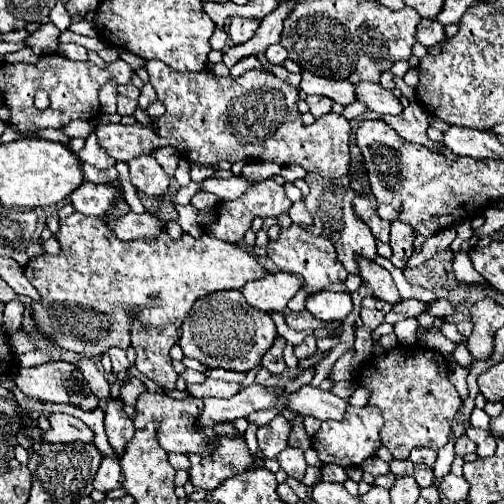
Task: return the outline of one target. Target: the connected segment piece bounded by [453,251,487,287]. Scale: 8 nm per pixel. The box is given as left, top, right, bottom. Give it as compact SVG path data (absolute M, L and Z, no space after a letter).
M459 251L453 259L453 273L455 273L455 279L465 283L465 285L487 285L485 279L473 269L471 265L471 259L467 255L467 251Z

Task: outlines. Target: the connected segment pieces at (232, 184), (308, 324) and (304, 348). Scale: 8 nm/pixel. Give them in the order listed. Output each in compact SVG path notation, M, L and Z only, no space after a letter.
M209 177L201 181L201 191L217 195L221 201L237 199L245 187L251 187L243 177L229 177L229 179L219 179L219 177Z
M289 311L289 313L285 313L285 323L291 329L295 329L295 331L301 331L301 329L317 329L317 327L325 325L323 321L313 319L313 315L309 315L309 311L299 311L299 313Z
M305 337L305 341L295 347L295 357L297 357L297 359L307 359L307 357L315 355L315 351L317 351L315 337Z

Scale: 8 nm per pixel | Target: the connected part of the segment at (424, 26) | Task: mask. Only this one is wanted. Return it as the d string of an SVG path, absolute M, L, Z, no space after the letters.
M423 19L417 25L417 35L415 37L417 37L417 43L421 43L423 47L433 47L433 45L437 45L445 39L445 31L443 31L441 23Z

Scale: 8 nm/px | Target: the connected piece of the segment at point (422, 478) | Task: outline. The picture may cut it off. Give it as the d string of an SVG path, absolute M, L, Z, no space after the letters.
M415 465L415 481L419 487L429 487L433 483L433 469L431 467L421 467L421 465Z

